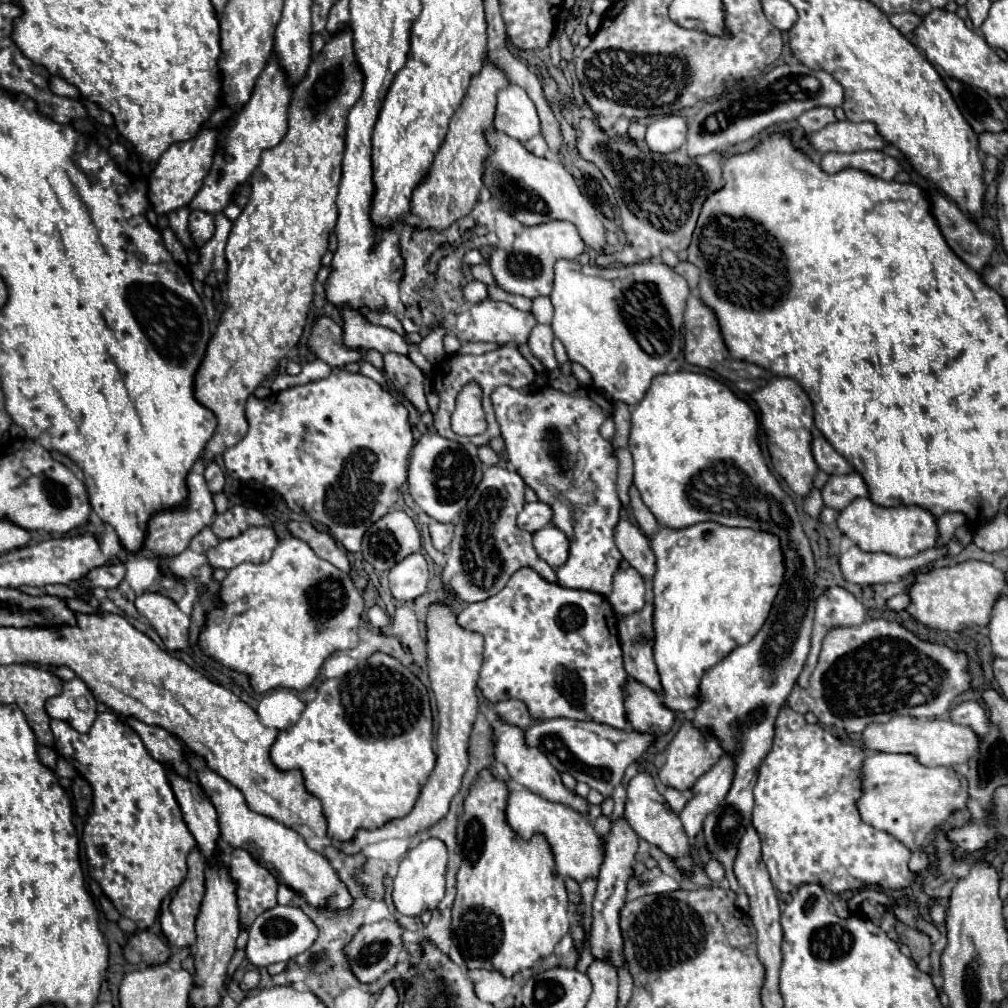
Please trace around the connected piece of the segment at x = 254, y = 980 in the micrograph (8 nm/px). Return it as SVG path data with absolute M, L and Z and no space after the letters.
M251 969L251 971L245 973L245 977L243 977L243 981L241 981L241 989L243 989L243 991L251 991L251 989L255 989L255 987L259 985L259 981L261 981L259 971L257 971L257 969Z

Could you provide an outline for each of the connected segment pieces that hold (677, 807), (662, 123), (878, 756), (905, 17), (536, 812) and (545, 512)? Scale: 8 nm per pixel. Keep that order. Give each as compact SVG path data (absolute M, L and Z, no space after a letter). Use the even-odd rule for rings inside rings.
M665 789L665 799L669 803L669 807L675 811L675 813L681 813L683 805L691 799L691 791L677 791L677 789Z
M665 115L649 123L645 143L653 153L673 153L685 145L687 123L681 115Z
M873 753L863 763L863 795L859 799L861 819L873 825L875 829L891 833L913 851L913 857L909 861L909 869L913 873L927 871L927 863L925 859L921 859L921 845L927 839L927 835L933 833L939 825L943 825L955 811L965 809L967 801L967 779L951 767L925 767L911 753Z
M901 13L901 15L891 15L889 21L891 21L905 37L909 37L909 35L921 25L923 17L921 17L921 15L915 15L915 13Z
M511 791L507 799L507 823L523 839L529 839L533 833L543 833L553 849L557 873L561 877L571 877L577 883L583 883L585 879L597 879L605 857L605 843L593 829L587 815L571 809L569 805L547 801L531 791Z
M535 501L523 507L523 511L517 517L517 525L521 529L527 529L529 533L535 533L545 525L549 525L551 519L553 519L553 509L543 501Z

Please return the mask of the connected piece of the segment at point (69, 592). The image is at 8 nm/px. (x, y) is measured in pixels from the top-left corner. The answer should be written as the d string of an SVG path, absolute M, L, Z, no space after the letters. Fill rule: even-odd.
M47 585L45 591L49 595L55 595L55 597L77 597L79 595L75 589L71 589L67 585Z

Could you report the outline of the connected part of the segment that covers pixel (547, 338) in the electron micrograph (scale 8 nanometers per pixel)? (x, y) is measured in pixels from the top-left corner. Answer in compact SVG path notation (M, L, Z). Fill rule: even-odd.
M541 323L535 325L535 329L531 331L529 341L527 341L531 353L547 367L547 371L553 371L557 367L557 359L555 359L555 353L553 353L551 341L553 341L551 327L549 325L541 325Z

